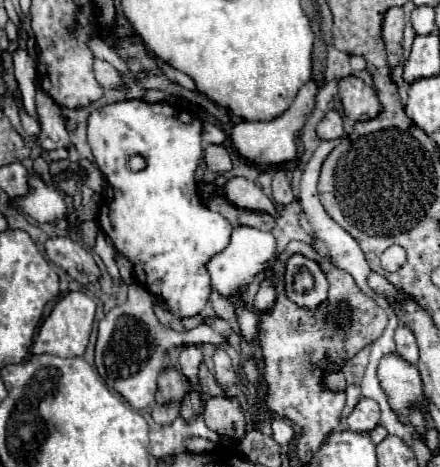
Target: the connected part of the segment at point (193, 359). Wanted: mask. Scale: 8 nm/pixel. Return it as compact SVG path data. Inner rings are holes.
M184 347L180 353L180 367L184 375L190 379L194 389L198 389L198 365L202 363L202 351L198 347Z

